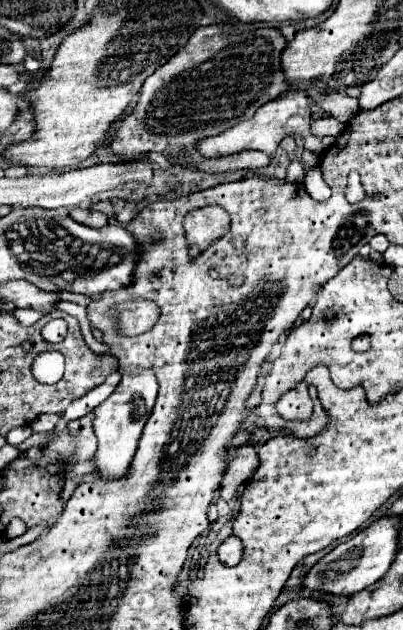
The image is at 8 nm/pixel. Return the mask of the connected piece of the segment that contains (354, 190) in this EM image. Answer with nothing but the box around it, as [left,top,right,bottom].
[348,172,365,204]

